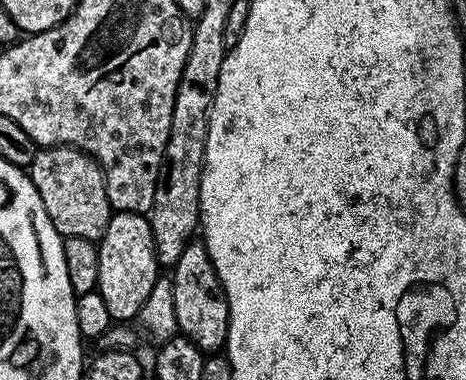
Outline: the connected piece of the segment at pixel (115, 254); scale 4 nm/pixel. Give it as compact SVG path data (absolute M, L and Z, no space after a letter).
M113 212L110 223L98 242L98 248L100 254L96 289L102 295L113 322L131 322L138 317L158 278L156 248L147 216L143 213Z

